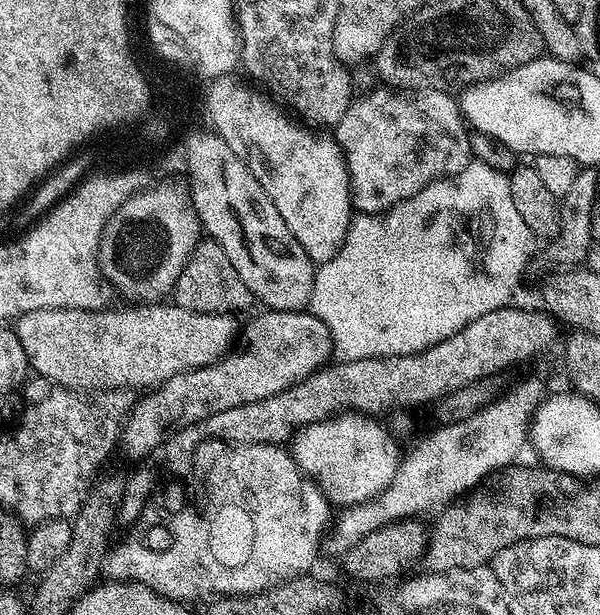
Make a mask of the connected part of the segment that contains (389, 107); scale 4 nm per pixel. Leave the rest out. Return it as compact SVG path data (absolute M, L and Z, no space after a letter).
M379 89L360 101L359 98L352 100L346 115L333 129L333 140L339 144L347 160L347 174L351 176L351 203L361 213L382 213L392 205L417 195L417 191L432 181L455 176L473 160L467 138L469 129L459 102L451 93L427 91L422 95L391 97L392 90L387 89Z

